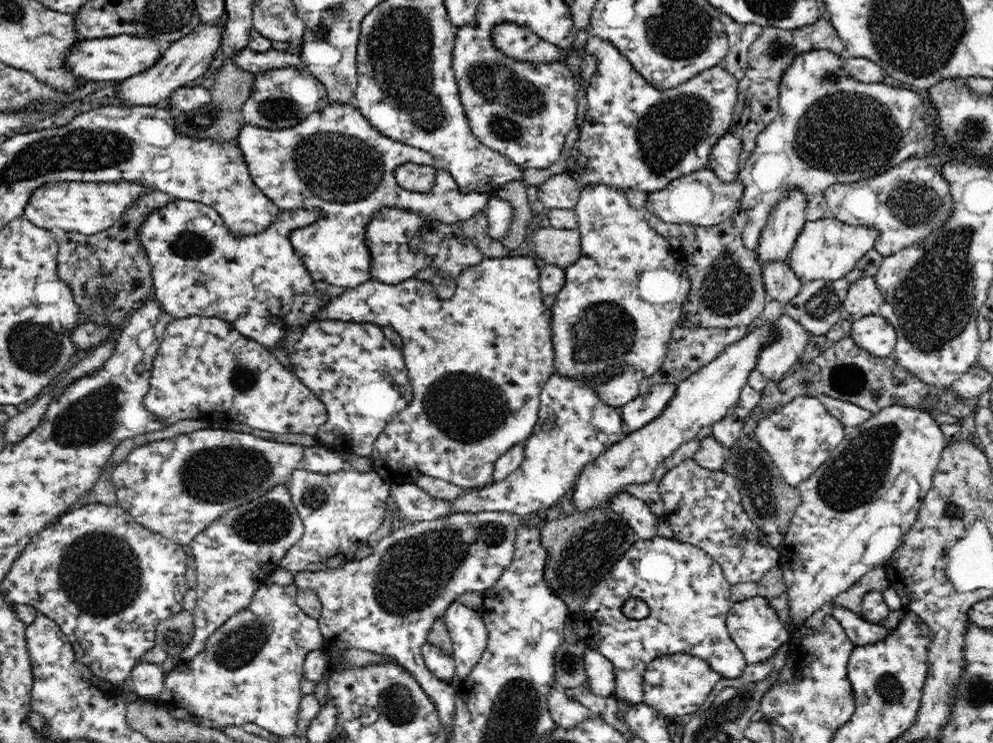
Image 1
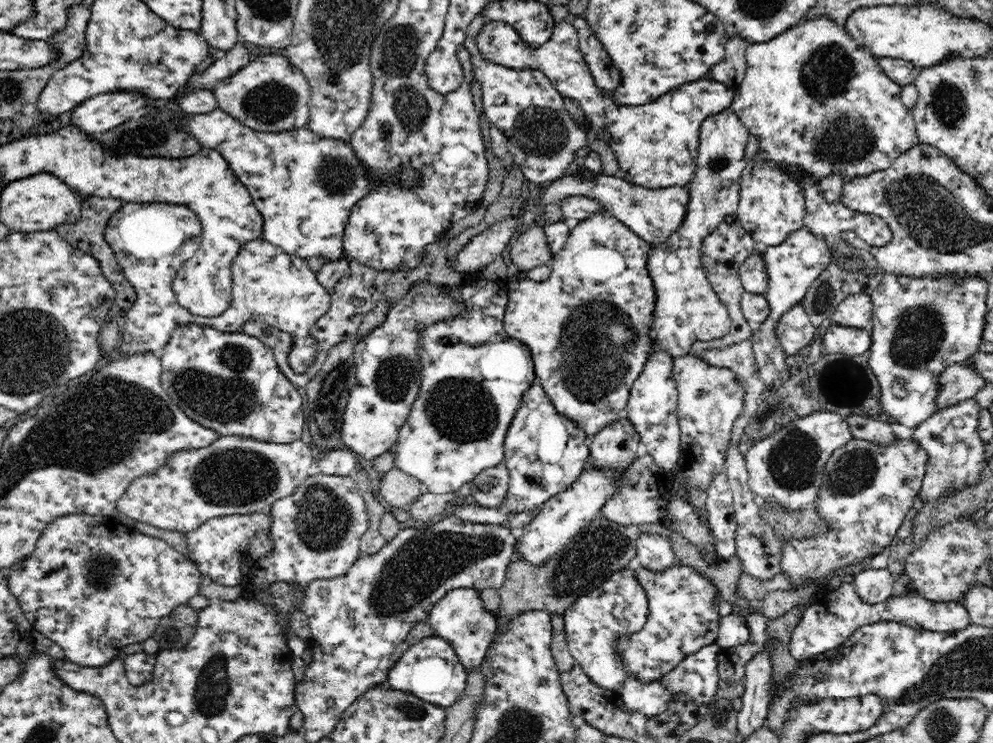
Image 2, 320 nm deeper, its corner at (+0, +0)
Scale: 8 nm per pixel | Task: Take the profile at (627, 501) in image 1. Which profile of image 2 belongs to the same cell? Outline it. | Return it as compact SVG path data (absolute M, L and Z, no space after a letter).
M642 533L637 538L635 565L654 571L678 564L670 541L662 535Z

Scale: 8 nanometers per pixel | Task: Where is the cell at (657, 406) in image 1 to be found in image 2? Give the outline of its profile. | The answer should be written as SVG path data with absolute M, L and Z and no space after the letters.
M625 415L610 426L606 426L596 435L590 437L591 458L586 469L590 467L625 467L630 461L637 459L636 452L641 443L640 435Z

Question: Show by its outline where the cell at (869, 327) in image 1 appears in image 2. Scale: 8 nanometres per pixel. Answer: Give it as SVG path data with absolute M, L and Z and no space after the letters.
M832 323L822 336L826 353L863 355L871 348L869 327L842 326Z

